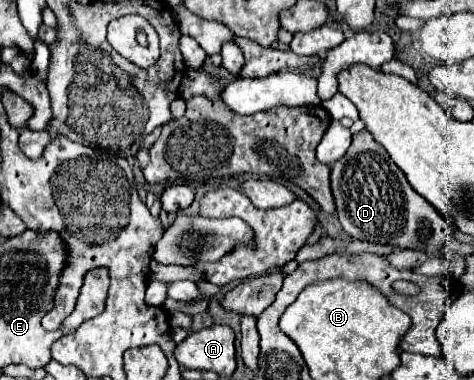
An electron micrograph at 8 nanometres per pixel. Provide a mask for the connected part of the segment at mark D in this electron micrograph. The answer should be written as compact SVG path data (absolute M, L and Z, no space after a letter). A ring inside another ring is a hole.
M367 130L357 132L345 156L331 166L331 192L339 222L353 240L397 246L399 250L421 250L427 256L441 258L441 248L455 238L457 228L445 222L445 218L409 186L405 174L401 174Z

